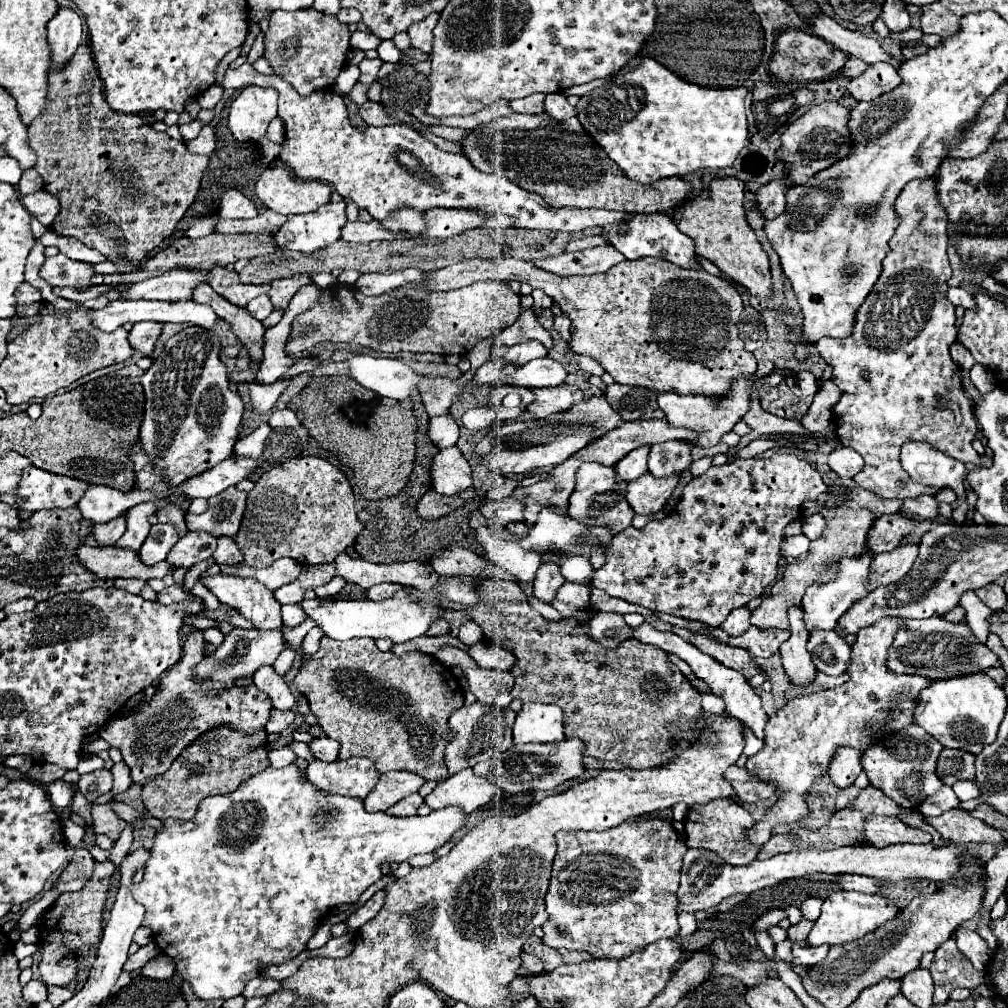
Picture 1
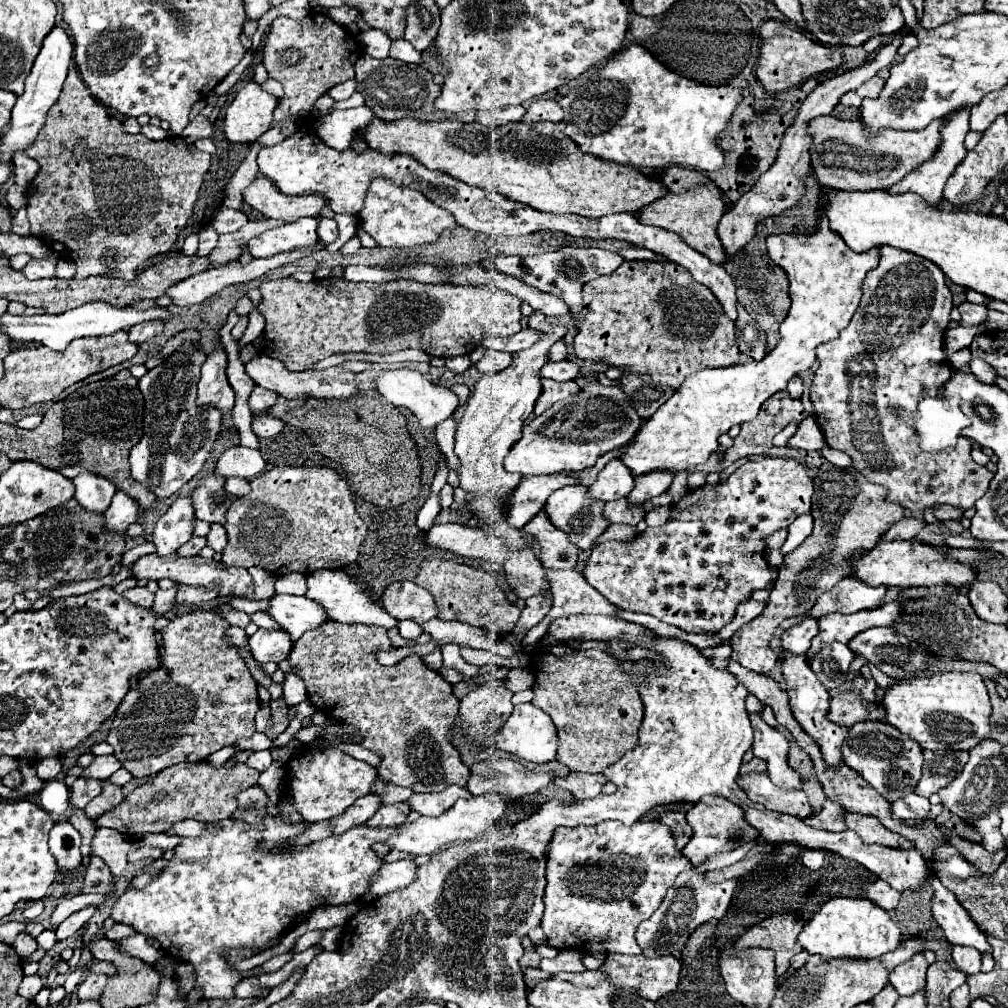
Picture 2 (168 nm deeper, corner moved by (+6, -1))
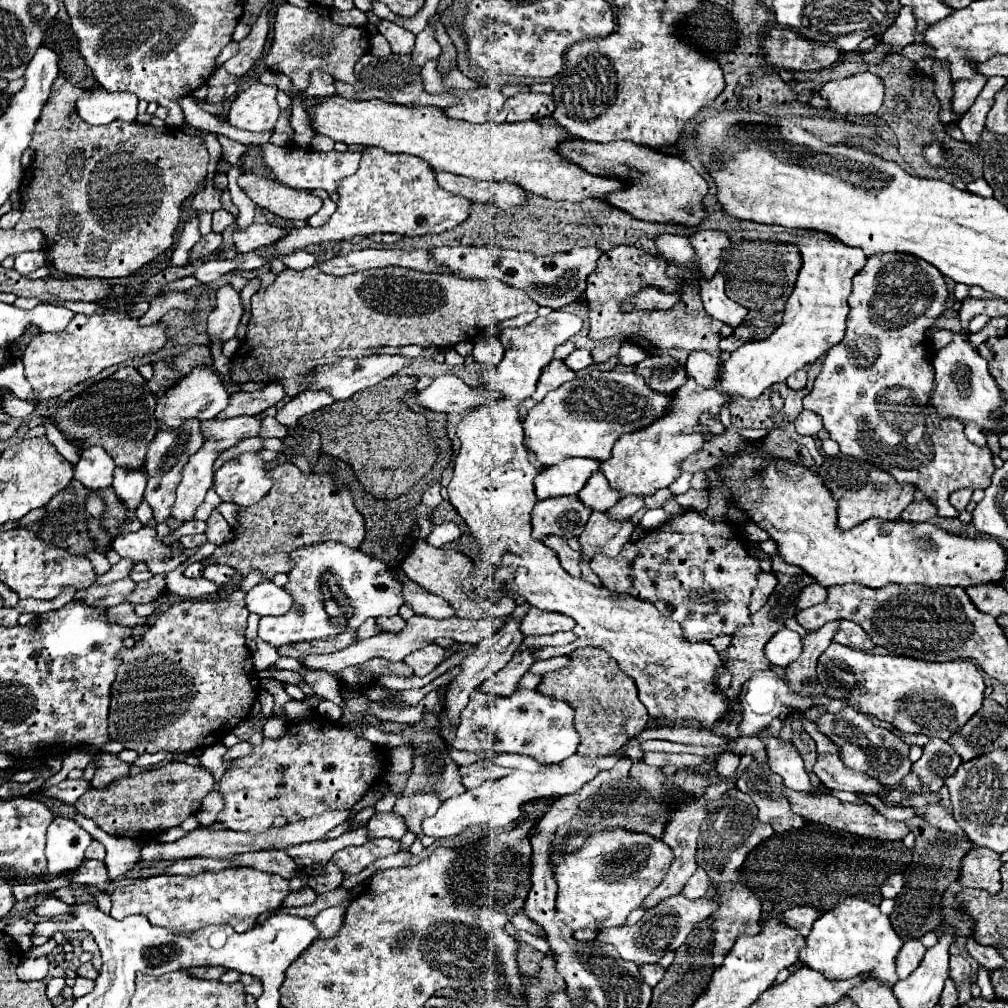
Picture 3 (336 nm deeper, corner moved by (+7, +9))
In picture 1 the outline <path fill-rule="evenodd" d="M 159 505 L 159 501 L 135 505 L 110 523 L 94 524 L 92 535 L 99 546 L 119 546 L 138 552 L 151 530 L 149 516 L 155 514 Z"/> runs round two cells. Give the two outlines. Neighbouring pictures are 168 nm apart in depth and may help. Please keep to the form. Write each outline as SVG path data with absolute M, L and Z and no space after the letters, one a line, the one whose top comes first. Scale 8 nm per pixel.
M148 501L127 510L124 513L127 529L116 542L116 546L138 552L151 530L152 525L149 523L149 516L155 514L159 505L159 501Z
M125 514L111 519L110 523L94 524L92 535L99 546L116 546L116 542L121 538L127 529Z

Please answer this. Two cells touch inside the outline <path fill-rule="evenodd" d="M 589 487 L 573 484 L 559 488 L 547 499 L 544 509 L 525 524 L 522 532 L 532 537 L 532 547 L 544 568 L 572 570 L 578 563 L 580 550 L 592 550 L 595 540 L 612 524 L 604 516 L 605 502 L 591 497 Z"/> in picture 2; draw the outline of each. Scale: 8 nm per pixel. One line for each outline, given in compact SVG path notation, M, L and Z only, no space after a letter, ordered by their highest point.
M580 483L564 486L553 492L544 506L550 522L562 532L566 532L569 540L573 542L573 544L576 544L580 550L585 551L592 550L595 540L612 524L609 519L604 516L604 500L597 500L595 497L591 497L588 491L589 487Z
M544 509L525 524L522 532L532 537L534 553L544 568L572 570L577 565L580 549L550 522Z

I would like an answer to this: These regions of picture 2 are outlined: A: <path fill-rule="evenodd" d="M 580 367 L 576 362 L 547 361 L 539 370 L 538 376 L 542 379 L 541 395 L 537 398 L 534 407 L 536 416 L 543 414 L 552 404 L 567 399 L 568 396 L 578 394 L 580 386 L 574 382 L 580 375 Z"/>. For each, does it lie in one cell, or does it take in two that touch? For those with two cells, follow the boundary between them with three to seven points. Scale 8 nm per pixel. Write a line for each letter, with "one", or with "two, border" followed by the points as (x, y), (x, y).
A: two, border (542, 379), (558, 381), (573, 381)

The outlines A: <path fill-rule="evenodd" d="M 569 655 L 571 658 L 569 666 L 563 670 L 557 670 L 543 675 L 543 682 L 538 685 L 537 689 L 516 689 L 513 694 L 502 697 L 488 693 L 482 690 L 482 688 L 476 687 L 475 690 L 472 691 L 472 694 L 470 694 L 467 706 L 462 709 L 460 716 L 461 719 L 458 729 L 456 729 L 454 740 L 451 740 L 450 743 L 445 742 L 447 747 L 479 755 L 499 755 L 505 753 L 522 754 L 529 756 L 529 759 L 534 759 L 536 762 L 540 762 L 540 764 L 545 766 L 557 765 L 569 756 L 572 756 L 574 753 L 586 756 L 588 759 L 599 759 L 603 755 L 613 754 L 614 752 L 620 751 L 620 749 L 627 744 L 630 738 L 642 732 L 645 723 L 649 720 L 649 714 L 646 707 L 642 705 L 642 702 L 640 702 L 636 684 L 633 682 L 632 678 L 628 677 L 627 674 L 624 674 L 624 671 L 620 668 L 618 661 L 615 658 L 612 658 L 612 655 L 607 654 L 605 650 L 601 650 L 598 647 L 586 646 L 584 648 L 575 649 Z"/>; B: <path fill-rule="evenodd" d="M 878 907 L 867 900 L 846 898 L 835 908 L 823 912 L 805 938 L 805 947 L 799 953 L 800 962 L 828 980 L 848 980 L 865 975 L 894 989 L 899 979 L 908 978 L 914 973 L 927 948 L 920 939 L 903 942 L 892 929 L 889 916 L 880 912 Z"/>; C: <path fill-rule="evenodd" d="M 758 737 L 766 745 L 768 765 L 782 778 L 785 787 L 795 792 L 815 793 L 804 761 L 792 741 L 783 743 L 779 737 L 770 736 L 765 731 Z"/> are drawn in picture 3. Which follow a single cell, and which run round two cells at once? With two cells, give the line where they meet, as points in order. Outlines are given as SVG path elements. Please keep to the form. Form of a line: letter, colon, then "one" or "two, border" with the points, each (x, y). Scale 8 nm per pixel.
A: two, border (537, 688), (542, 693), (564, 699), (571, 706), (573, 726), (580, 738), (577, 752)
B: two, border (904, 942), (898, 950), (894, 961), (894, 969), (899, 978)
C: one

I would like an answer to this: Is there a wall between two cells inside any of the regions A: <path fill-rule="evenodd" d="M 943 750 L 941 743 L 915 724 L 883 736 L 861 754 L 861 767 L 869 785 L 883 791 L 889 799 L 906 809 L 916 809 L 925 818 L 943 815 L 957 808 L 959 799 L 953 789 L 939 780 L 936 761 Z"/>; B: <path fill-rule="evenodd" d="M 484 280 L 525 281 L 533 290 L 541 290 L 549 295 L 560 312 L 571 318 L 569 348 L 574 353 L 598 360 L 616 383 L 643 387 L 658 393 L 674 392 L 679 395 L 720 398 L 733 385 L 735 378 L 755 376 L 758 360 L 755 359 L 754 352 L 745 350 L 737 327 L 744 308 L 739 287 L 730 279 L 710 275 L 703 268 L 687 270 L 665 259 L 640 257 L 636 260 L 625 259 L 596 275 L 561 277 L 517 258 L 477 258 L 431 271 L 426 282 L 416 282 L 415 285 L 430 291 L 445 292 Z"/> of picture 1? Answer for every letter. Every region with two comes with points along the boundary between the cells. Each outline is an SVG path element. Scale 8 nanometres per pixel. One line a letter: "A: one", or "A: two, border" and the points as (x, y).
A: two, border (943, 785), (920, 801), (915, 808)
B: one

